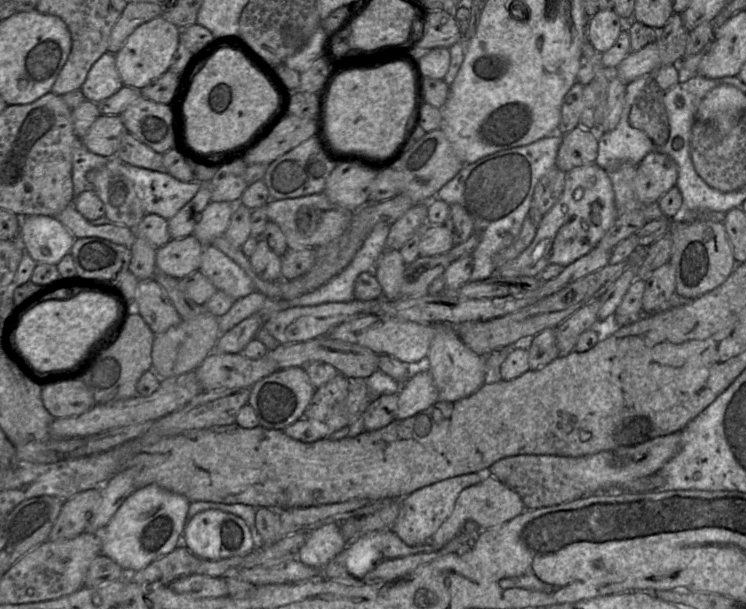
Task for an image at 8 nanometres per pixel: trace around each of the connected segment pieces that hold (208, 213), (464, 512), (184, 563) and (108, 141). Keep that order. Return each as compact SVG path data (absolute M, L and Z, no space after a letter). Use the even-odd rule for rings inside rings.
M210 202L202 212L193 235L203 244L212 241L226 232L237 203Z
M485 474L478 484L469 486L459 494L452 514L439 527L430 539L435 548L442 548L448 544L462 530L467 521L476 522L482 530L498 527L525 510L521 497L511 488L489 474Z
M180 544L169 554L138 570L137 572L140 573L135 575L135 580L153 580L157 584L168 585L180 577L200 574L197 569L203 561L205 559L196 556L183 544Z
M100 115L80 140L90 152L114 157L126 133L128 132L119 115Z

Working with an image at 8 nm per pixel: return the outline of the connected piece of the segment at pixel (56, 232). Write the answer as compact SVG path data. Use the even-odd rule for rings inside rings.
M31 215L21 219L18 242L37 264L57 265L69 254L75 237L55 217Z

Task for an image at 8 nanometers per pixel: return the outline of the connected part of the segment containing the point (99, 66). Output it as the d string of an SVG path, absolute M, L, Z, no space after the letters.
M104 53L90 68L81 87L86 100L100 103L123 87L123 82L115 63L115 54Z

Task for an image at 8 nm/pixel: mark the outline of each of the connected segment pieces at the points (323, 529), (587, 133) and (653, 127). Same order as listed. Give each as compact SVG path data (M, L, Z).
M328 523L308 532L307 539L296 556L303 564L321 570L348 545L339 524Z
M580 126L562 135L556 167L566 173L573 168L595 163L598 155L598 139L595 132Z
M653 80L635 98L630 114L629 123L633 128L647 134L657 147L665 146L670 127L664 105L664 91Z

